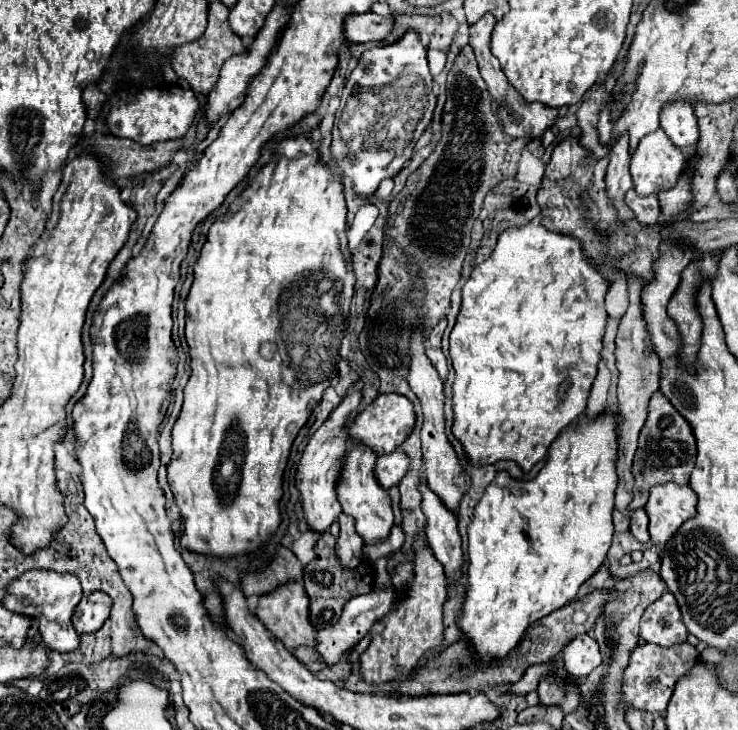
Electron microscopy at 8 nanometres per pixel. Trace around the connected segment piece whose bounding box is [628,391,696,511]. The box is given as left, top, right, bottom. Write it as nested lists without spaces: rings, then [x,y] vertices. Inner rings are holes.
[[[654,393],[648,403],[648,419],[640,431],[638,437],[638,449],[632,461],[632,475],[634,475],[634,497],[628,505],[630,511],[636,511],[646,505],[650,487],[658,483],[678,483],[688,485],[690,473],[694,469],[696,461],[696,439],[692,435],[690,425],[684,421],[684,417],[674,411],[670,401],[662,393]]]

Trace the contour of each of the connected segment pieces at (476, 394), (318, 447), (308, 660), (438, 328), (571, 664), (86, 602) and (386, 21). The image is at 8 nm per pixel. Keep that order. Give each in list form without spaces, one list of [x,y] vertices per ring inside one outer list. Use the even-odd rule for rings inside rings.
[[[528,223],[522,229],[506,229],[498,237],[496,249],[490,255],[490,259],[476,265],[476,269],[472,271],[472,277],[462,287],[462,307],[460,307],[456,325],[450,333],[450,357],[452,357],[452,367],[456,373],[454,383],[452,383],[452,411],[454,411],[452,435],[462,443],[466,459],[472,463],[472,467],[494,465],[496,461],[516,461],[522,467],[522,471],[528,473],[538,461],[546,457],[550,443],[560,435],[560,431],[584,413],[590,387],[596,377],[596,365],[600,361],[602,337],[606,329],[606,309],[604,309],[604,295],[608,291],[606,285],[608,285],[606,279],[600,277],[596,269],[584,259],[578,239],[552,233],[544,225],[534,225],[534,223]],[[566,379],[570,381],[570,385],[566,393],[560,395],[558,389]]]
[[[350,389],[348,395],[342,399],[342,403],[336,407],[336,411],[330,415],[330,419],[312,435],[310,443],[306,445],[302,459],[296,469],[296,489],[300,491],[302,499],[302,511],[308,527],[316,533],[324,533],[342,513],[338,499],[336,499],[336,481],[338,481],[338,471],[342,465],[342,457],[346,453],[346,443],[348,443],[348,433],[346,433],[346,417],[352,409],[358,407],[362,393],[358,389]]]
[[[301,646],[294,650],[294,655],[296,658],[303,662],[306,667],[310,667],[312,671],[320,671],[324,665],[320,663],[320,659],[318,659],[318,653],[315,649],[308,646]]]
[[[444,317],[438,325],[434,325],[432,331],[430,331],[430,335],[428,335],[428,341],[430,341],[432,347],[440,347],[440,341],[442,341],[442,333],[444,333],[444,329],[446,329],[446,317]]]
[[[588,635],[574,637],[562,651],[562,663],[564,663],[564,669],[576,679],[586,677],[602,663],[598,643]]]
[[[94,591],[88,597],[82,597],[72,617],[72,625],[76,633],[82,635],[82,633],[98,631],[102,623],[108,619],[110,607],[112,607],[112,599],[102,591]]]
[[[372,11],[360,15],[348,15],[344,19],[344,37],[348,43],[380,41],[388,37],[392,29],[392,17],[380,17]]]

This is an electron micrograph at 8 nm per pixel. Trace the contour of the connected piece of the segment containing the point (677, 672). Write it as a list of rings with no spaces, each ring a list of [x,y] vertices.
[[[690,643],[674,645],[674,647],[660,647],[660,645],[640,645],[630,655],[630,665],[624,671],[624,705],[644,709],[650,713],[666,711],[666,705],[672,697],[674,685],[678,677],[688,673],[698,661],[698,651]]]

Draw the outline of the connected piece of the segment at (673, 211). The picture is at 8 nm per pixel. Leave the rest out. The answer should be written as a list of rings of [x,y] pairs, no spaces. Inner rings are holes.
[[[690,161],[682,169],[682,177],[678,179],[678,185],[674,189],[668,189],[666,193],[658,195],[662,205],[662,217],[660,223],[672,223],[672,217],[686,211],[692,203],[690,193]]]

